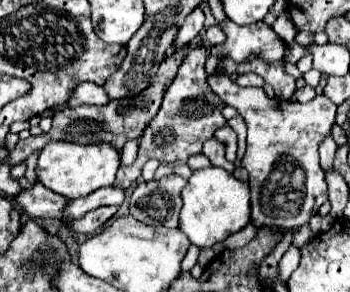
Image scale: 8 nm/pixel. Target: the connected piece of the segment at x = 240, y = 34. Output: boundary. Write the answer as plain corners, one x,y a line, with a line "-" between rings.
231,20
221,24
221,30
227,36
223,46
215,46
205,62
205,70
211,75
219,59
233,58
237,62
247,62
247,58
257,52
263,60
281,60
285,52
285,42
267,26
265,22
255,22
249,26
231,24

